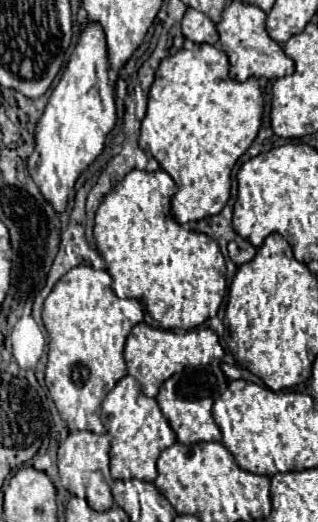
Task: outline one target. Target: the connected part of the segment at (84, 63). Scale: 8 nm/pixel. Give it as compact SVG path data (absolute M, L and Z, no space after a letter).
M88 22L78 36L76 48L64 68L64 74L48 104L42 118L36 124L36 148L28 158L28 172L34 176L40 192L54 204L56 212L66 210L66 202L78 176L96 160L104 150L106 136L116 124L114 88L108 80L108 50L104 30L96 22Z

